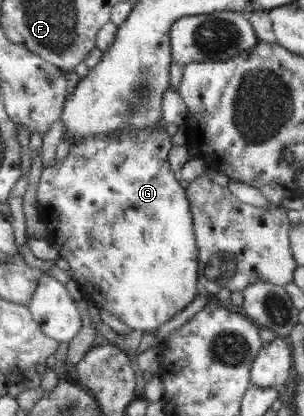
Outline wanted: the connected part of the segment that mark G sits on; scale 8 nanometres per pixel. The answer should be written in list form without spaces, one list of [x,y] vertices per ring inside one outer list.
[[[160,124],[148,129],[129,126],[128,129],[120,129],[110,135],[96,135],[92,138],[84,136],[84,139],[80,139],[78,143],[71,144],[63,160],[54,160],[50,167],[43,169],[38,187],[38,211],[51,234],[51,245],[55,246],[61,252],[60,257],[69,263],[73,279],[77,282],[83,296],[98,308],[103,307],[131,329],[141,330],[143,334],[149,334],[156,328],[160,328],[162,324],[166,324],[174,314],[178,314],[188,304],[192,304],[196,296],[202,292],[199,288],[201,265],[195,235],[195,216],[192,215],[192,202],[188,199],[187,188],[178,182],[175,172],[172,171],[171,151],[173,149],[170,134]]]

